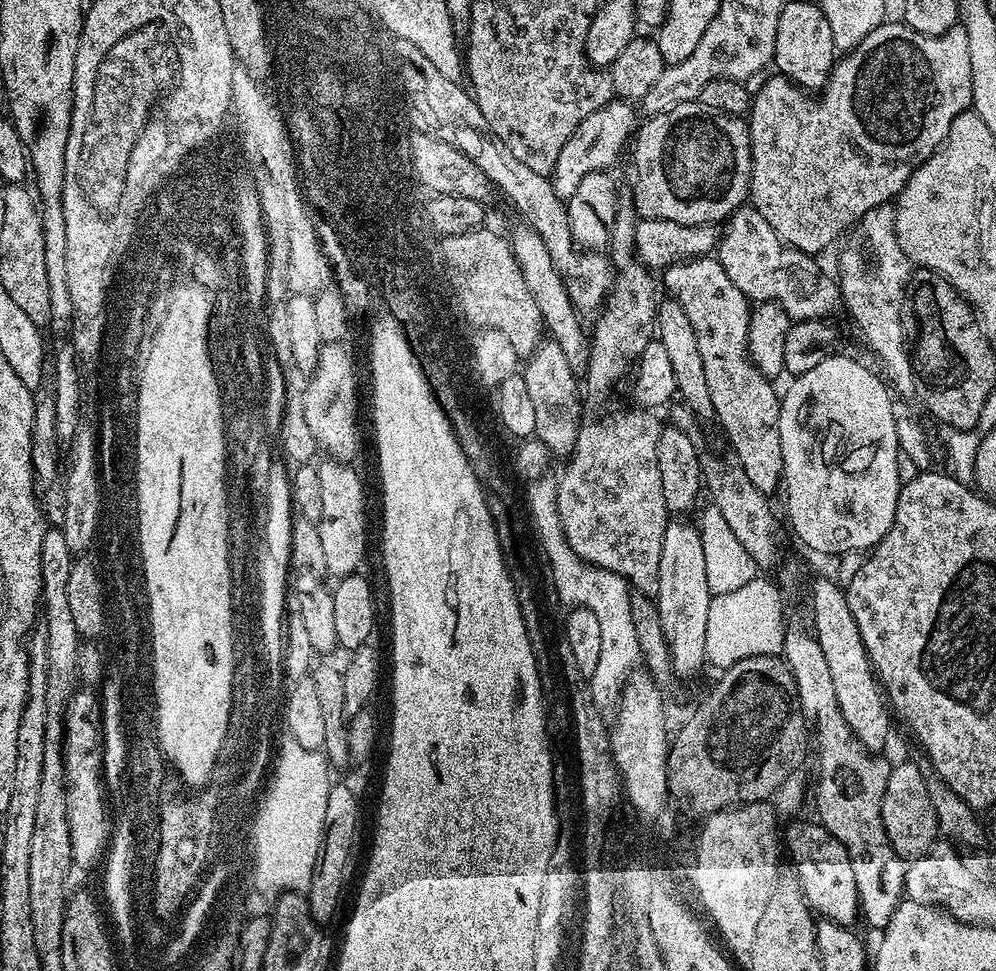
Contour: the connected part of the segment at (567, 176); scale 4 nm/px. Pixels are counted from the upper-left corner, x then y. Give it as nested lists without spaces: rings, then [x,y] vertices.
[[[614,98],[606,106],[594,110],[590,118],[582,118],[578,130],[574,130],[566,146],[562,146],[562,154],[558,154],[558,162],[550,173],[550,181],[557,195],[561,198],[570,197],[581,185],[582,178],[585,178],[586,174],[612,168],[611,164],[619,158],[623,148],[625,151],[626,145],[638,127],[636,112],[632,108],[635,107],[629,101]]]

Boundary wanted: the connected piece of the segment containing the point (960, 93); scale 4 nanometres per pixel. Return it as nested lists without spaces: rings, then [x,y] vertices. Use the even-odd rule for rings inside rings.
[[[885,22],[878,25],[874,30],[870,30],[870,34],[866,34],[866,38],[862,38],[860,45],[851,54],[841,55],[835,61],[832,73],[828,75],[827,84],[819,93],[820,101],[811,100],[808,97],[811,95],[805,89],[798,87],[797,84],[793,84],[792,81],[779,74],[772,74],[772,77],[761,86],[760,96],[758,94],[752,96],[750,109],[750,117],[752,116],[752,120],[750,119],[750,131],[752,134],[752,155],[754,157],[752,177],[748,183],[751,207],[756,208],[758,214],[762,214],[762,218],[766,218],[766,222],[770,222],[770,226],[774,226],[774,234],[785,244],[797,248],[800,252],[817,254],[816,252],[822,251],[823,248],[830,247],[848,227],[849,231],[867,212],[883,204],[895,201],[896,197],[900,195],[900,191],[906,186],[906,182],[914,174],[917,166],[922,162],[926,162],[936,153],[937,146],[946,138],[954,118],[958,118],[958,114],[971,109],[970,45],[962,39],[962,32],[959,27],[951,28],[941,36],[918,38],[915,30],[909,24]],[[920,68],[922,71],[928,72],[928,80],[924,80]],[[832,96],[844,96],[844,152],[842,149],[836,148],[836,124],[838,120],[836,117],[830,116],[830,109],[833,108],[836,102]]]

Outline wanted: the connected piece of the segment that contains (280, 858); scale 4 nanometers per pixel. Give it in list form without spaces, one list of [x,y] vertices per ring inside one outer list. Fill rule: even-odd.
[[[293,742],[284,748],[272,790],[268,793],[264,808],[261,808],[260,819],[256,821],[254,846],[256,848],[256,880],[259,881],[257,893],[307,893],[311,882],[310,873],[315,870],[317,861],[312,858],[311,860],[298,860],[297,856],[302,852],[316,854],[321,849],[325,832],[323,818],[326,813],[327,794],[333,785],[333,781],[328,780],[328,771],[330,771],[330,765],[323,751],[306,750],[306,746],[298,746],[298,742]]]

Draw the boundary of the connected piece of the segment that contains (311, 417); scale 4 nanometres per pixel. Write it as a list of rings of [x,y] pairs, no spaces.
[[[328,342],[320,349],[317,358],[316,372],[304,391],[304,405],[306,406],[306,422],[314,434],[317,445],[321,449],[328,448],[327,455],[340,462],[348,462],[356,452],[356,368],[348,357],[348,352],[336,342]]]

